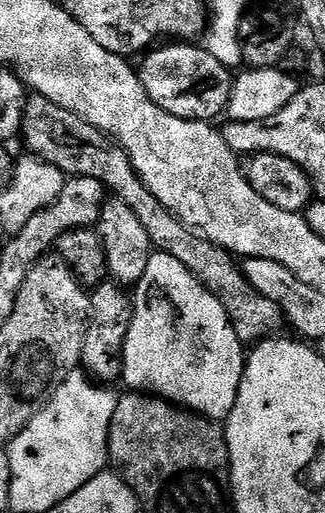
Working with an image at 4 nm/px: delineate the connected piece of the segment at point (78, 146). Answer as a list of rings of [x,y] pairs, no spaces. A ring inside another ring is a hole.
[[[33,94],[25,101],[20,139],[25,140],[24,151],[28,155],[38,156],[43,162],[64,172],[66,177],[95,178],[105,185],[116,199],[127,202],[127,206],[131,206],[135,213],[135,218],[139,218],[143,230],[147,230],[147,238],[154,249],[171,254],[175,262],[183,262],[189,273],[207,291],[215,294],[215,298],[219,298],[242,345],[253,346],[280,333],[277,331],[281,324],[283,328],[283,317],[279,306],[275,306],[271,298],[259,294],[255,286],[247,282],[245,273],[232,252],[206,240],[204,236],[186,226],[178,216],[173,216],[166,210],[147,190],[147,186],[143,186],[137,171],[131,166],[128,154],[117,145],[113,137],[106,136],[104,132],[79,118],[79,114],[71,114],[71,110],[63,110],[63,106],[55,106],[55,102]]]

